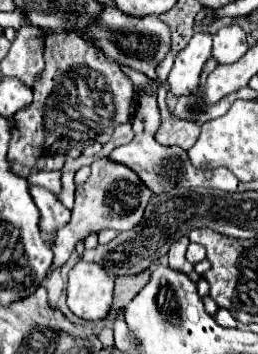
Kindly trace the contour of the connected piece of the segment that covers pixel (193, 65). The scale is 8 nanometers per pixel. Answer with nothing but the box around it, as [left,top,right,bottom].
[169,32,213,96]

